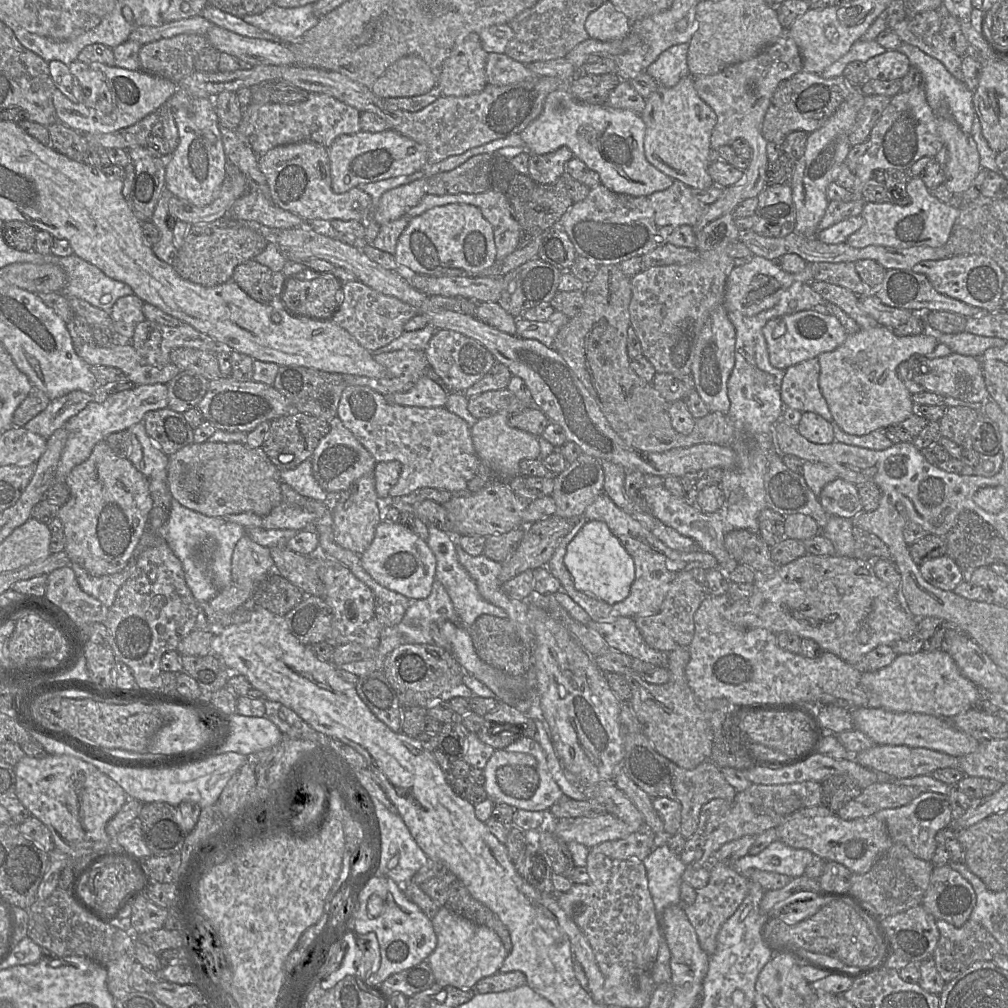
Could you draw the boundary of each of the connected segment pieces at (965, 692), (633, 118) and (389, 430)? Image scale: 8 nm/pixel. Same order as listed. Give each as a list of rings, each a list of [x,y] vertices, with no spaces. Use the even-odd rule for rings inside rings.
[[[944,649],[898,655],[890,665],[862,673],[861,684],[867,694],[866,707],[945,719],[952,719],[973,708],[982,696],[982,691],[960,673],[955,661]]]
[[[569,89],[551,92],[541,114],[519,135],[531,154],[543,155],[568,147],[600,176],[601,184],[620,194],[647,196],[668,189],[674,179],[655,168],[645,157],[646,126],[640,114],[615,109],[605,104],[592,105],[577,101]]]
[[[347,385],[337,416],[377,463],[401,463],[401,475],[389,491],[391,498],[408,495],[420,488],[464,492],[477,474],[479,458],[472,442],[471,427],[445,407],[401,406],[369,387]]]

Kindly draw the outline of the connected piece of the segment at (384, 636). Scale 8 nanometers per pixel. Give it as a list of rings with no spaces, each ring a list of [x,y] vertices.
[[[434,580],[431,593],[427,598],[410,599],[409,607],[402,621],[396,627],[383,629],[375,656],[383,659],[402,643],[434,644],[429,633],[429,627],[432,623],[438,624],[444,621],[450,621],[455,625],[460,624],[459,617],[447,591],[439,581]]]

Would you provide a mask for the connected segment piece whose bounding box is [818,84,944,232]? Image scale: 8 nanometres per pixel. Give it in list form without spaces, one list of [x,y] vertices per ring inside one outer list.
[[[923,85],[908,92],[900,91],[890,100],[869,136],[869,148],[859,161],[855,172],[855,182],[849,201],[829,201],[826,212],[818,225],[818,232],[823,231],[842,220],[862,214],[865,201],[863,189],[874,171],[899,170],[909,171],[912,165],[922,157],[934,158],[944,144],[937,131],[937,116],[929,106]]]

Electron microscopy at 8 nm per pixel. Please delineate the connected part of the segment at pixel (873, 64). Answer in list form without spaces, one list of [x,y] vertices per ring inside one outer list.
[[[898,50],[886,52],[870,58],[865,62],[868,80],[902,80],[910,69],[910,62],[906,55]]]

